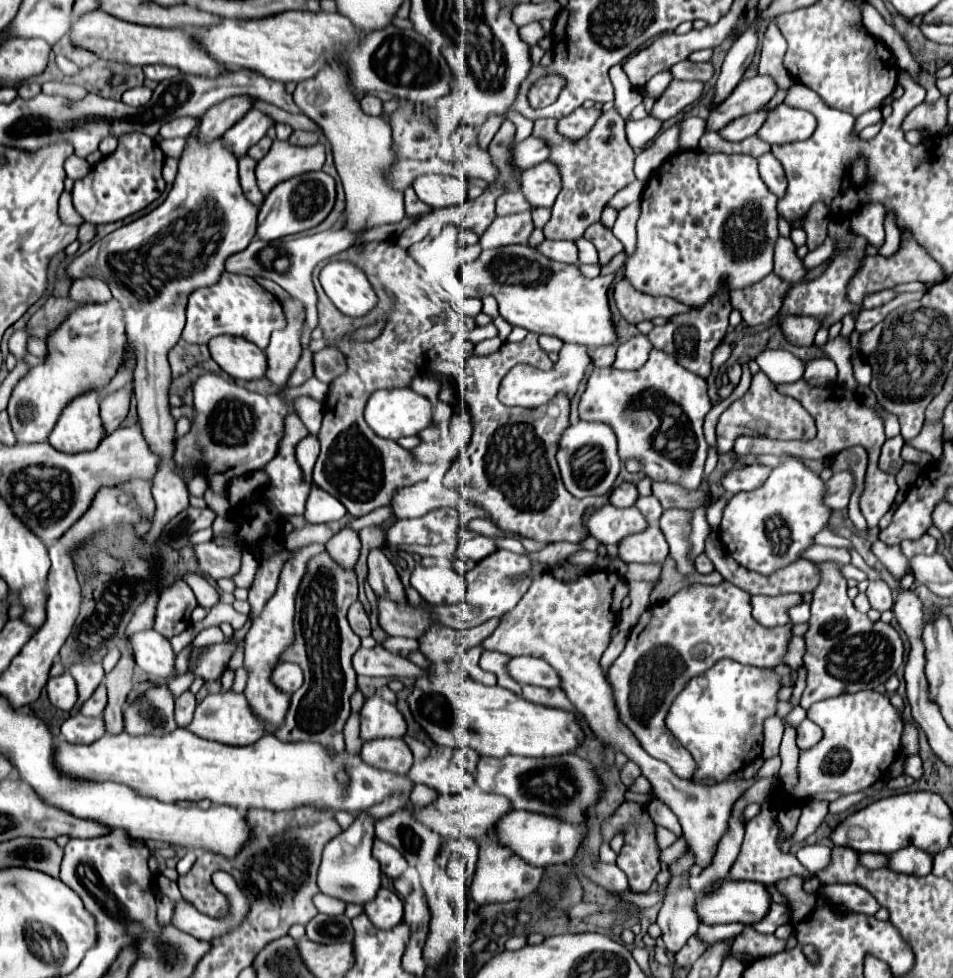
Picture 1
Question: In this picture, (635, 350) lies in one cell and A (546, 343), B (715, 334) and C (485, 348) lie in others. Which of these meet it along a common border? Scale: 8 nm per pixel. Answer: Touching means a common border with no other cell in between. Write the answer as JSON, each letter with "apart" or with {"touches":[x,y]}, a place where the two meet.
{"A":"apart","B":{"touches":[650,341]},"C":"apart"}

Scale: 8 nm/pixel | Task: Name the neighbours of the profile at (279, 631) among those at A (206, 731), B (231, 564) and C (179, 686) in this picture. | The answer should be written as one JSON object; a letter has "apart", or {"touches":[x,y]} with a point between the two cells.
{"A":{"touches":[254,713]},"B":"apart","C":"apart"}

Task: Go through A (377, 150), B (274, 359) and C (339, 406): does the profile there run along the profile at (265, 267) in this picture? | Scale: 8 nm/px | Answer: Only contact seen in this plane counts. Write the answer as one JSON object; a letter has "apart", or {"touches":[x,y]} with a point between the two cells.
{"A":{"touches":[352,232]},"B":{"touches":[302,303]},"C":{"touches":[318,298]}}

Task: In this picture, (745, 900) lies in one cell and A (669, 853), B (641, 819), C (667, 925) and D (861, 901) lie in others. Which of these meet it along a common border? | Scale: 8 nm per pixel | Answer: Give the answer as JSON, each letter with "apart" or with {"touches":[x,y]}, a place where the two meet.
{"A":"apart","B":"apart","C":{"touches":[695,911]},"D":"apart"}

